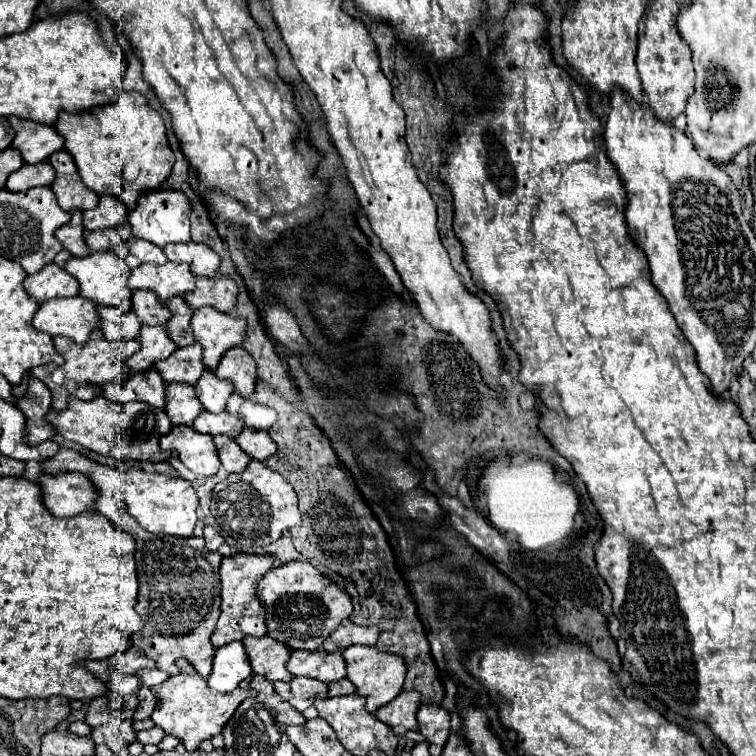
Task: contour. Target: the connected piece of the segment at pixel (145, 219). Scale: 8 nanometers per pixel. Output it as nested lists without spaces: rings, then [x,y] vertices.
[[[173,189],[147,191],[139,197],[137,207],[129,213],[131,235],[135,235],[135,239],[151,241],[161,249],[169,243],[187,243],[191,241],[189,217],[191,217],[191,203],[181,191],[173,191]]]

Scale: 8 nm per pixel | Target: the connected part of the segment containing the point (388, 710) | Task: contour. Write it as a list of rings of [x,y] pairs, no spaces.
[[[409,691],[409,693],[399,693],[391,703],[387,703],[387,707],[381,707],[375,715],[387,723],[389,727],[403,727],[403,729],[417,729],[417,707],[419,707],[421,699],[417,691]]]

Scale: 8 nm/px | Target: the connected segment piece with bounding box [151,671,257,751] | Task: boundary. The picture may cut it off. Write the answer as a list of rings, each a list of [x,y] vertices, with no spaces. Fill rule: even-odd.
[[[195,671],[169,677],[165,683],[153,687],[153,693],[157,697],[157,705],[155,705],[151,719],[165,733],[177,737],[185,745],[187,751],[195,751],[195,749],[199,749],[199,741],[219,735],[223,725],[229,721],[229,717],[241,705],[241,701],[257,695],[255,689],[241,689],[241,687],[237,687],[231,693],[217,693],[211,687],[207,687],[207,681],[201,675],[197,675]]]

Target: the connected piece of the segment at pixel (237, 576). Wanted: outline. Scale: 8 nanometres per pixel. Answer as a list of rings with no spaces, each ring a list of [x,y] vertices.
[[[237,553],[221,561],[219,575],[221,580],[221,615],[217,629],[211,635],[213,647],[221,647],[231,641],[241,641],[243,637],[263,637],[265,635],[265,609],[255,597],[259,579],[273,567],[273,557],[269,555],[247,555]]]

